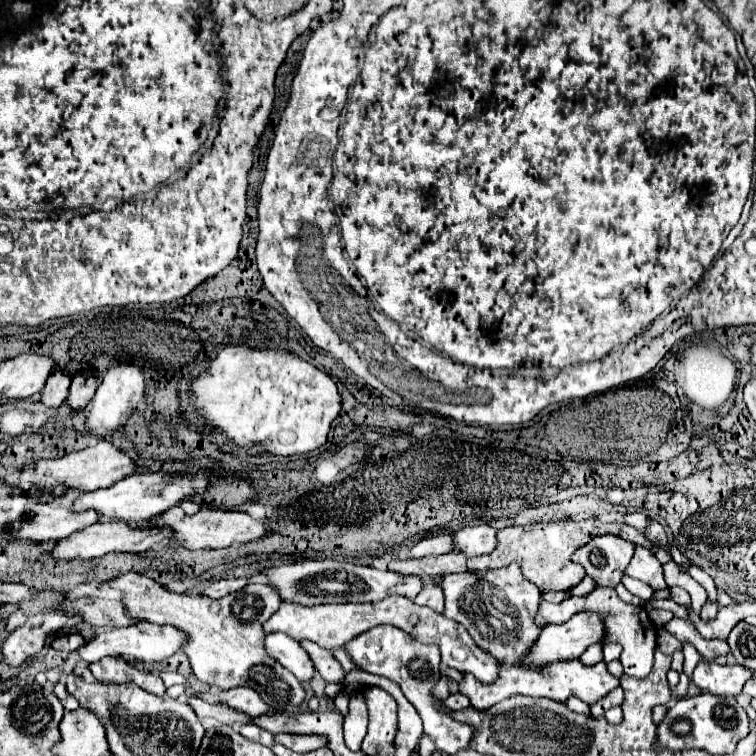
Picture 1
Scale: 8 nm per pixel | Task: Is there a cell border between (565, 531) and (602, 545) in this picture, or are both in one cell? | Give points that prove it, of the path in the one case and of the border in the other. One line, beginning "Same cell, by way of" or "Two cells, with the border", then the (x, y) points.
Two cells, with the border (580, 566), (571, 560), (573, 552), (597, 536), (614, 534), (630, 542)

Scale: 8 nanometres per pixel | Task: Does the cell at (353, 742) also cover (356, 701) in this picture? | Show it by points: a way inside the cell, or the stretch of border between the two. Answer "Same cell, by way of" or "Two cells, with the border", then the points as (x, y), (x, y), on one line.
Same cell, by way of (355, 722)

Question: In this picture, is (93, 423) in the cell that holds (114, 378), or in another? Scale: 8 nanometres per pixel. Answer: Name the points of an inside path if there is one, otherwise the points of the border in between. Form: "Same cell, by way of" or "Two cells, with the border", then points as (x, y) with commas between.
Same cell, by way of (113, 401)

